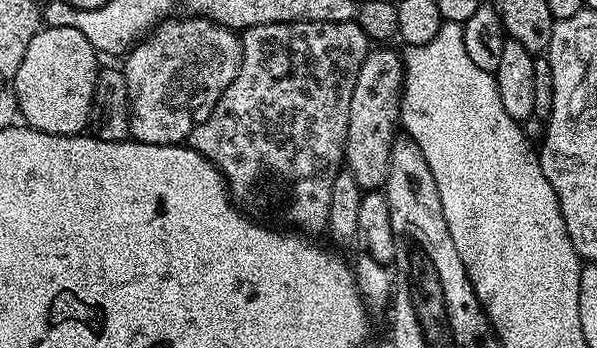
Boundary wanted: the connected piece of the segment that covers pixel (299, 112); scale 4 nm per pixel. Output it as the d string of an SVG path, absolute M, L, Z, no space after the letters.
M358 21L345 24L282 22L242 31L241 41L243 55L237 76L233 76L233 84L225 88L208 118L193 128L189 145L222 172L232 199L248 215L263 220L276 218L284 222L279 223L284 227L315 236L318 230L327 230L333 184L345 166L343 153L349 132L349 100L353 100L357 72L369 53L367 33Z

